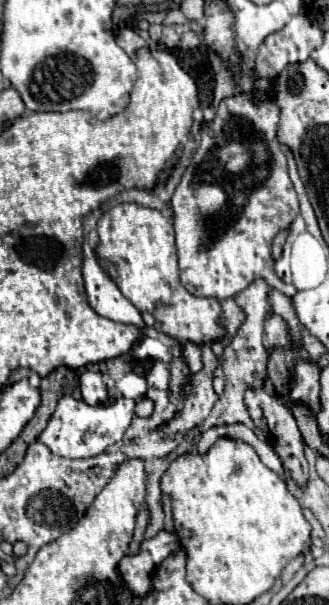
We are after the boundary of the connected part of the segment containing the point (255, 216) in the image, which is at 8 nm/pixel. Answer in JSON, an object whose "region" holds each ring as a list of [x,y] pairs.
{"region":[[[252,93],[224,99],[216,117],[202,131],[200,147],[196,149],[192,163],[186,167],[180,185],[172,197],[176,249],[180,261],[180,281],[196,297],[228,299],[240,293],[248,283],[266,279],[273,288],[288,297],[297,290],[283,282],[275,273],[272,259],[272,239],[278,231],[288,229],[292,219],[300,213],[298,197],[288,177],[286,155],[276,139],[280,109],[274,99],[256,99]]]}

